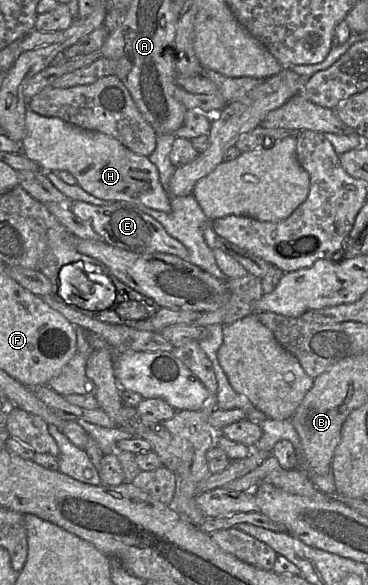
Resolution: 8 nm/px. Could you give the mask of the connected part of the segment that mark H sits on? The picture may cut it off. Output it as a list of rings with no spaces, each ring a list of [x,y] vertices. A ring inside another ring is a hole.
[[[29,108],[27,109],[25,114],[25,128],[26,128],[26,135],[20,144],[20,152],[29,160],[37,163],[42,171],[49,171],[49,172],[67,171],[76,178],[77,185],[80,186],[84,191],[91,194],[92,196],[95,196],[96,198],[105,201],[128,202],[135,205],[143,205],[145,207],[163,211],[166,213],[171,212],[171,204],[170,204],[171,195],[169,195],[169,193],[167,192],[167,190],[164,188],[164,186],[160,181],[158,168],[149,160],[148,157],[132,152],[123,144],[121,144],[117,139],[101,132],[82,129],[68,122],[65,122],[64,120],[57,117],[41,116],[30,110]]]

